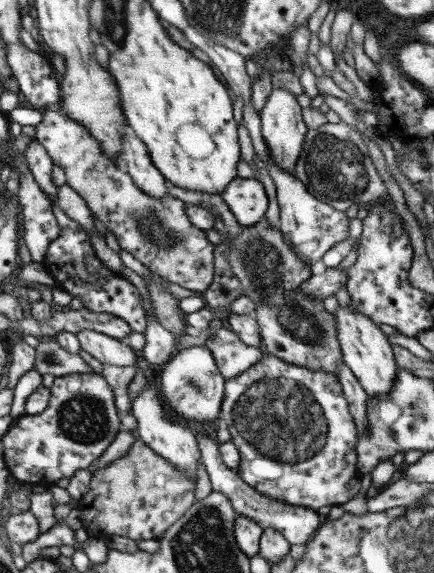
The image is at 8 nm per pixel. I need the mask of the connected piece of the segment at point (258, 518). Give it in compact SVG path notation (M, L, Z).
M198 428L198 432L197 437L202 451L202 461L212 487L229 497L239 516L244 515L254 519L264 529L271 528L278 531L291 545L304 545L314 535L317 527L319 527L319 515L315 511L311 511L305 506L289 505L287 502L280 502L275 498L259 493L238 474L237 470L232 470L228 465L225 465L220 450L221 443L214 441L205 433L200 433L202 432L201 428Z

